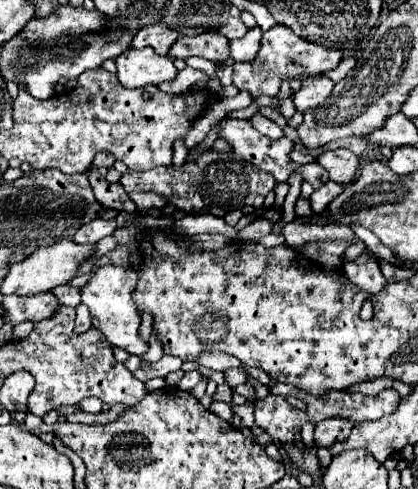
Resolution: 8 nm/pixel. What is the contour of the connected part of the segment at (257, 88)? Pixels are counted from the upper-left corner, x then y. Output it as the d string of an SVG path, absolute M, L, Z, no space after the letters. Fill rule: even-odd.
M275 24L271 30L267 30L263 34L261 50L259 50L255 62L245 62L245 64L233 66L233 84L239 90L247 90L253 98L259 98L259 96L275 98L279 94L281 82L285 78L295 78L301 74L325 74L325 72L337 68L341 60L343 60L341 50L323 48L323 46L305 42L303 38L295 36L289 28Z

